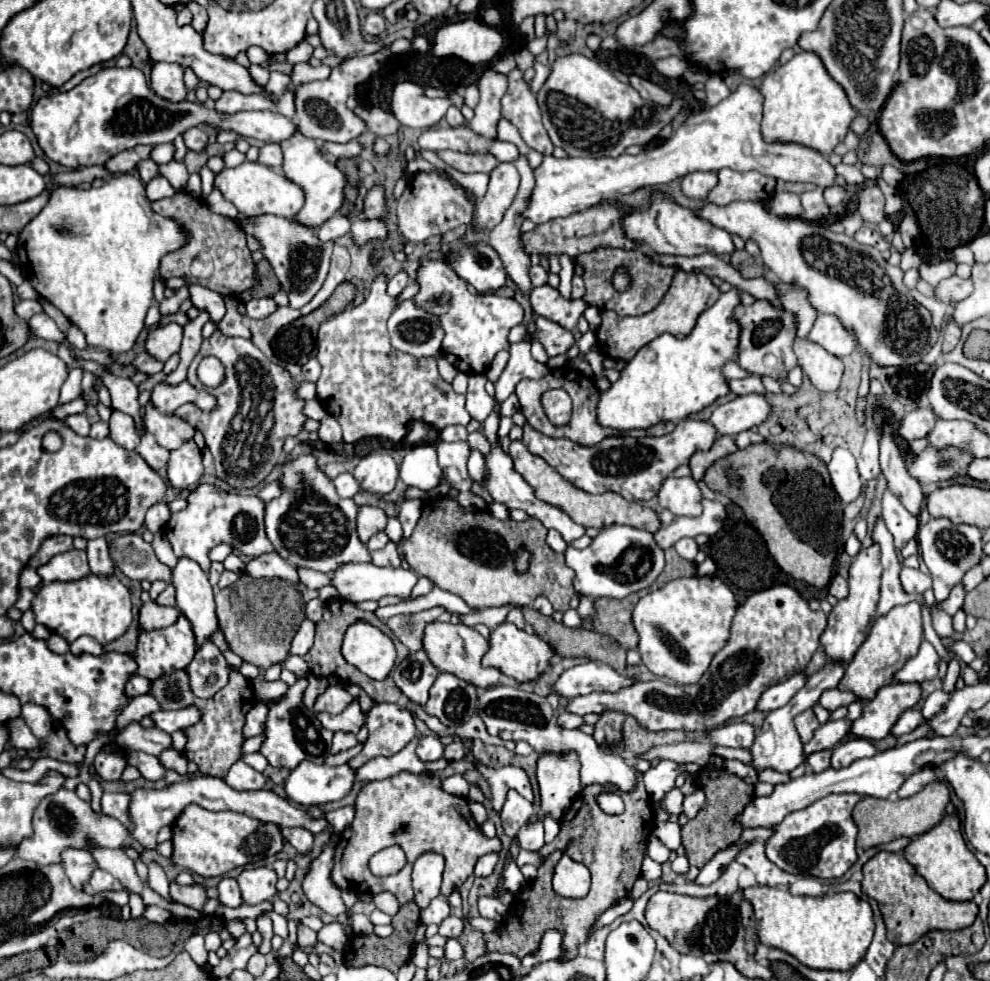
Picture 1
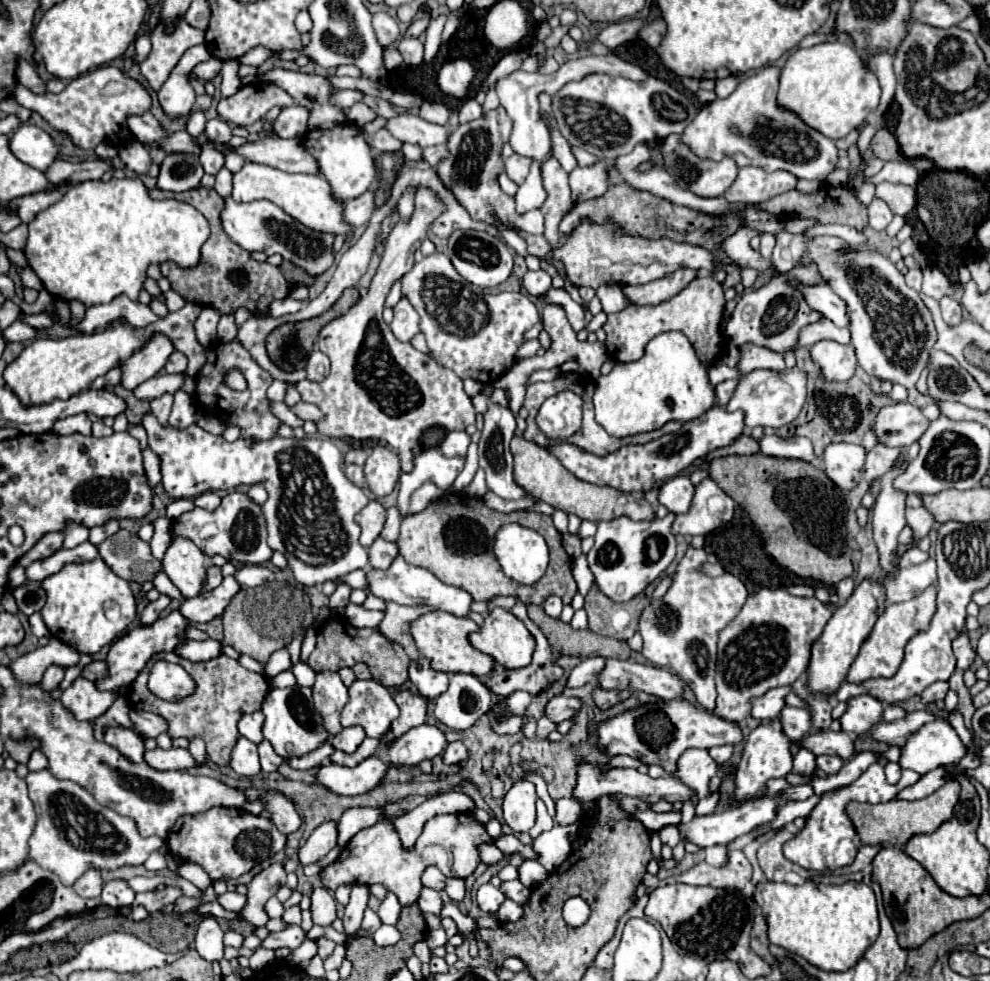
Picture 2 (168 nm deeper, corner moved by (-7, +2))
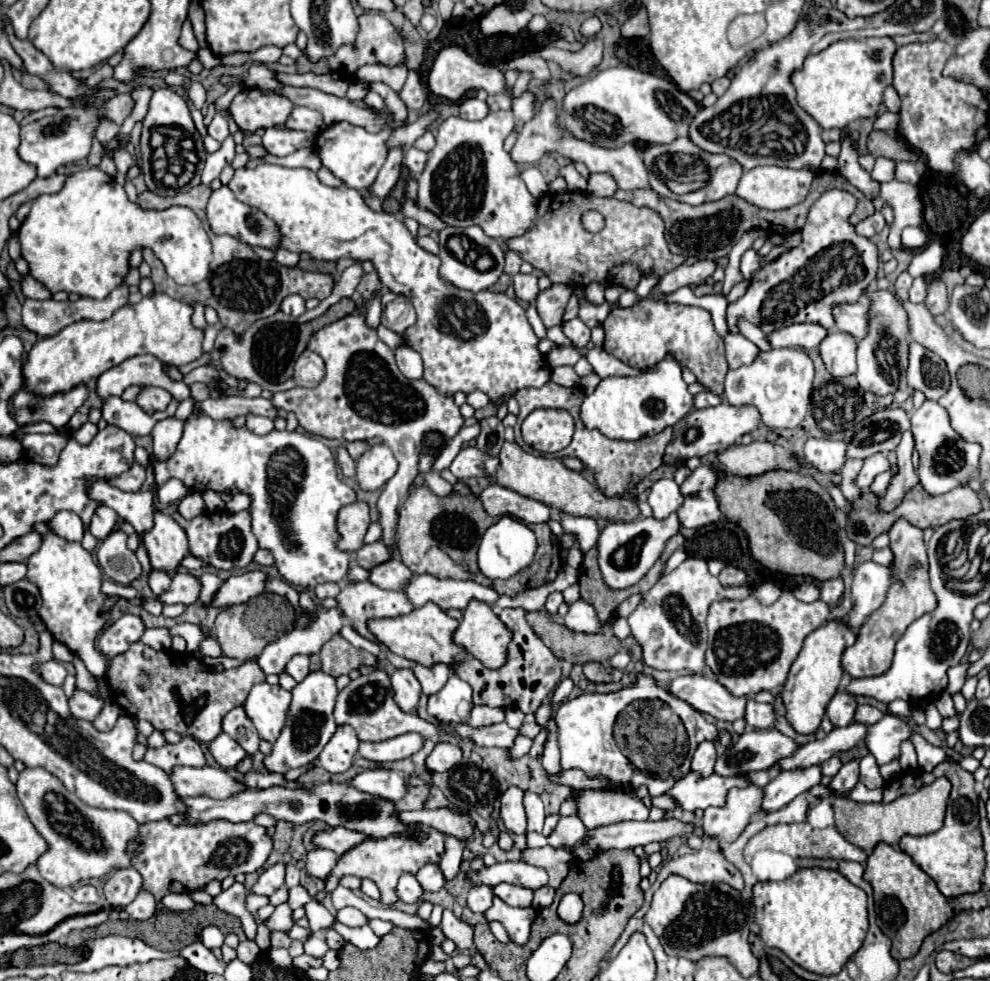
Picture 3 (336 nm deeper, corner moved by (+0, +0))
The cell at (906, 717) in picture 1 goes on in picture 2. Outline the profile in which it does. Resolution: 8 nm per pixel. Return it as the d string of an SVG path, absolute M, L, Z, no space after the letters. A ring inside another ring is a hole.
M890 704L890 706L886 706L884 712L882 712L882 720L886 720L886 722L898 720L898 718L904 718L904 716L906 716L906 710L900 708L898 704Z

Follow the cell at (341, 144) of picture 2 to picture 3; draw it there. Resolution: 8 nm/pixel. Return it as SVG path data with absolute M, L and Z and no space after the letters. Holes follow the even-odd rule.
M333 124L329 128L325 128L315 142L315 150L323 162L325 168L329 168L347 188L369 188L375 182L375 176L379 172L379 168L383 166L383 160L387 158L387 138L391 132L387 132L387 128L383 132L371 134L365 132L363 128L355 128L351 124Z

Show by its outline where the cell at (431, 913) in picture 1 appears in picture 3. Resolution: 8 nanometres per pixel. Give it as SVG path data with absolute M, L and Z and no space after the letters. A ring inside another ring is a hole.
M411 874L401 876L397 892L399 892L401 902L407 902L407 904L421 902L421 896L423 896L423 888L421 888L421 884L419 884L419 882L417 882L417 878L415 878L415 876L411 876Z

